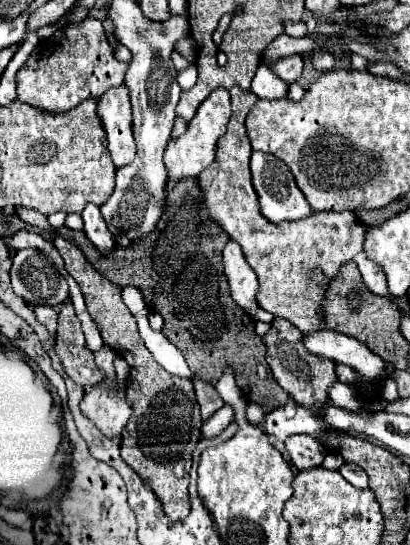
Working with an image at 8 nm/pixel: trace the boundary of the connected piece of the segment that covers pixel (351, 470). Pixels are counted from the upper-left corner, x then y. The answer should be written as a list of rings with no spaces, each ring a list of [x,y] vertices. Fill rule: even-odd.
[[[344,463],[344,465],[340,467],[340,473],[342,473],[342,477],[344,477],[350,485],[354,485],[354,487],[358,487],[358,489],[366,489],[366,487],[368,487],[368,477],[366,477],[364,469],[358,467],[358,465]]]

